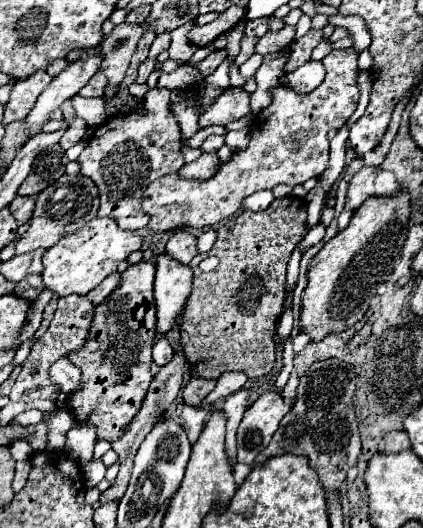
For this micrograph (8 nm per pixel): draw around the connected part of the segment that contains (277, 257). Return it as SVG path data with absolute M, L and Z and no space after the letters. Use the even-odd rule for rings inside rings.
M296 196L276 198L266 210L256 214L244 210L216 228L218 238L208 256L216 256L220 264L212 272L202 272L198 264L206 256L198 254L190 262L190 268L194 272L194 288L180 320L180 342L184 346L182 350L190 366L188 368L190 378L218 380L228 370L240 370L248 378L260 378L272 370L276 358L276 342L274 342L276 324L284 302L286 264L292 256L296 242L300 242L304 232L306 232L306 200L300 200Z

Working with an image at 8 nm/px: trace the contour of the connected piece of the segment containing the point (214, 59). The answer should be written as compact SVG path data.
M225 49L215 50L203 61L196 64L195 67L203 74L204 77L206 77L217 69L227 55L228 54Z

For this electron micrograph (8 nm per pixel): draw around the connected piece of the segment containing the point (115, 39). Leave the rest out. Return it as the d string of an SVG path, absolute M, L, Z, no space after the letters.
M120 24L116 26L104 40L102 40L102 50L104 50L104 60L100 64L100 70L106 74L108 82L118 86L126 70L130 66L130 58L136 52L138 40L142 38L144 28L138 24Z

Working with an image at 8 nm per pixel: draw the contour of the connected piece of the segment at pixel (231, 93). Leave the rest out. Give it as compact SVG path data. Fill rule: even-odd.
M230 87L225 90L225 95L216 98L216 102L202 112L200 128L212 124L228 124L250 113L250 94L243 88Z

